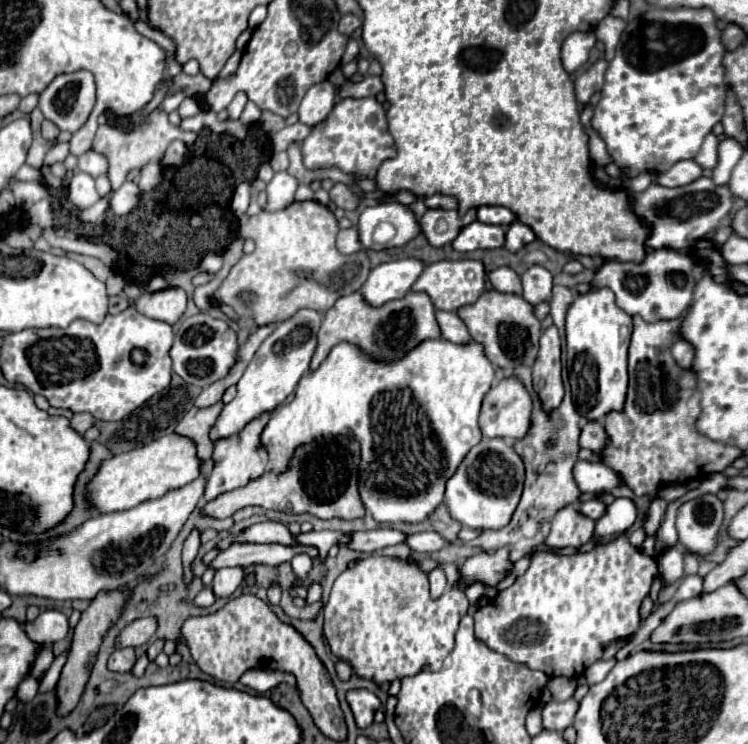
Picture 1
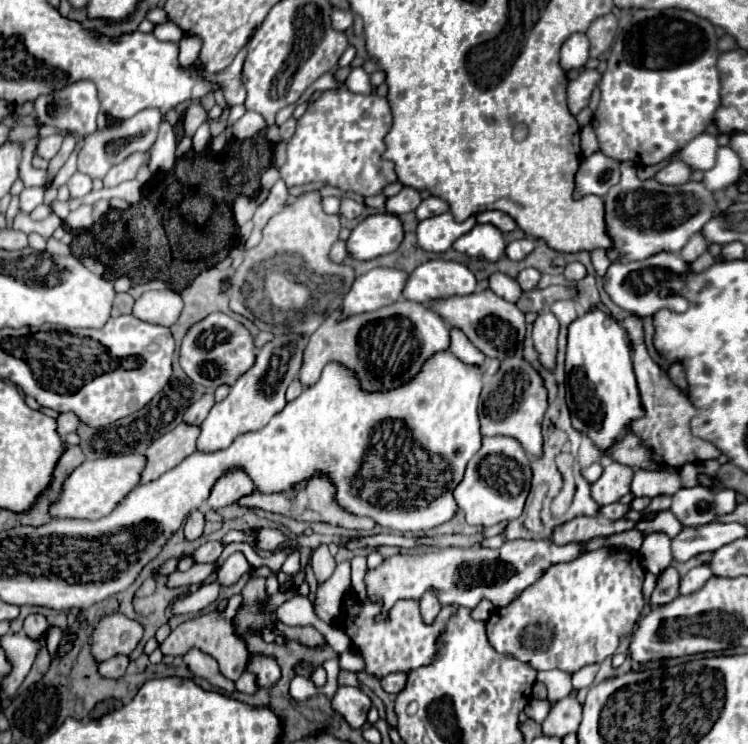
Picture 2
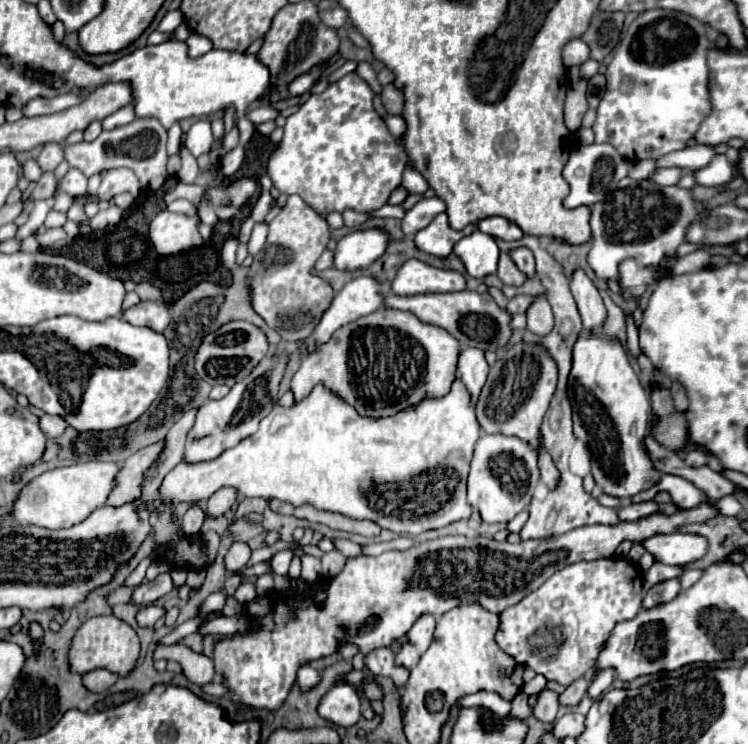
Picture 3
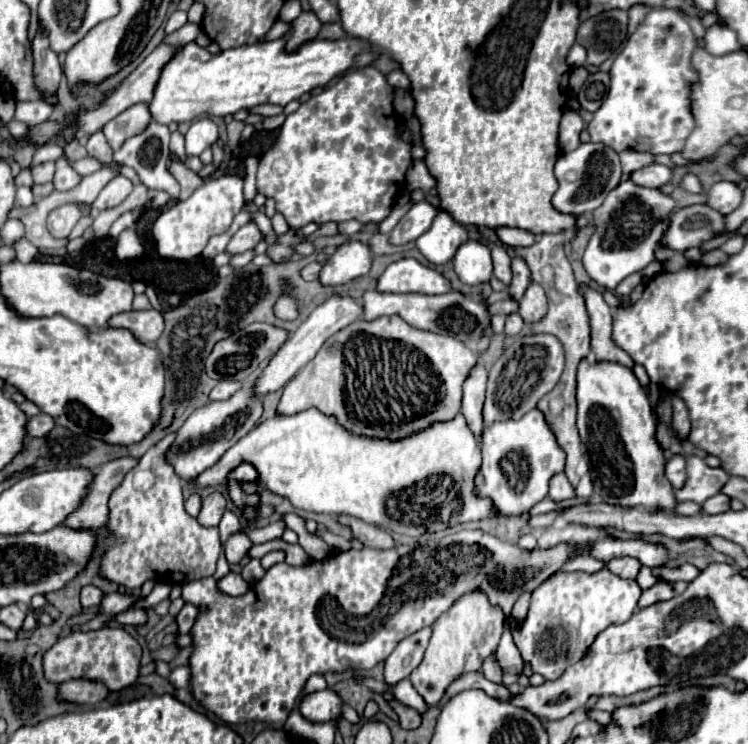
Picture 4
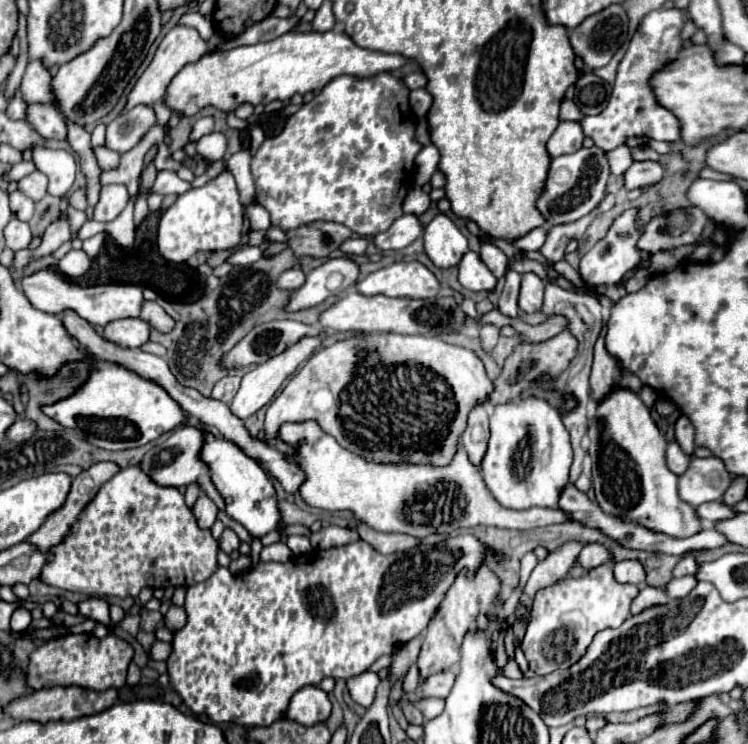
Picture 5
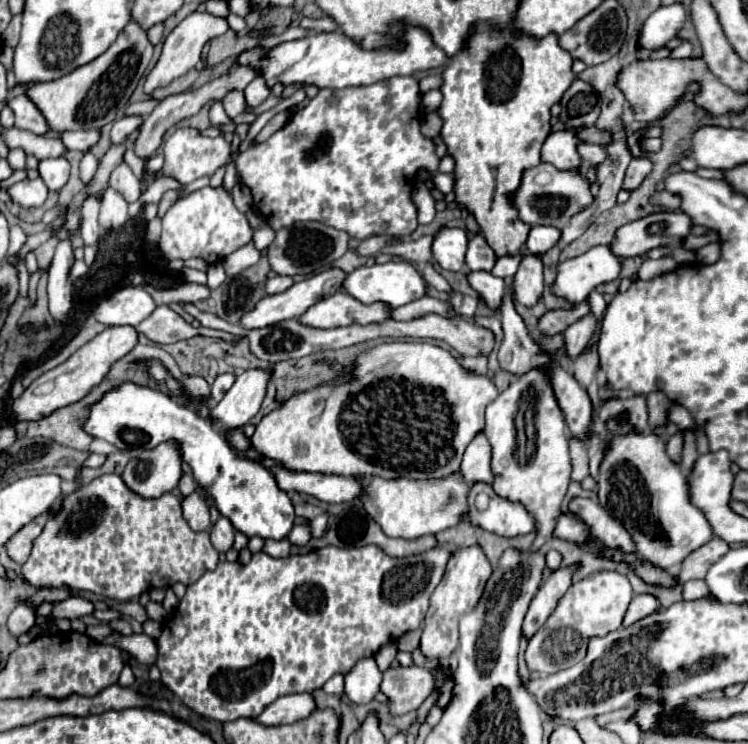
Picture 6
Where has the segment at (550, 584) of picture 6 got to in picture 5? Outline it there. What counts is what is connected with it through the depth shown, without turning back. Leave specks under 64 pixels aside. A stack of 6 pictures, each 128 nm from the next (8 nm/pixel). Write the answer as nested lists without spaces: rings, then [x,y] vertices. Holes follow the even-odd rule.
[[[592,542],[592,544],[586,544],[584,546],[584,550],[578,556],[578,562],[584,568],[596,568],[600,564],[612,564],[614,562],[614,556],[612,556],[612,552],[604,544]]]

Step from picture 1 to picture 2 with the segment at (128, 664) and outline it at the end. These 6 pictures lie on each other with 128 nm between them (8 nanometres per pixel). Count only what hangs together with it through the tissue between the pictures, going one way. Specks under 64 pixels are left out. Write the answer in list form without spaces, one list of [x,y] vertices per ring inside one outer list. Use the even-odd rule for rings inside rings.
[[[124,654],[114,656],[110,660],[104,660],[100,664],[100,674],[106,676],[106,678],[120,678],[120,676],[124,676],[124,672],[128,668],[128,662],[130,662],[130,658],[124,656]]]

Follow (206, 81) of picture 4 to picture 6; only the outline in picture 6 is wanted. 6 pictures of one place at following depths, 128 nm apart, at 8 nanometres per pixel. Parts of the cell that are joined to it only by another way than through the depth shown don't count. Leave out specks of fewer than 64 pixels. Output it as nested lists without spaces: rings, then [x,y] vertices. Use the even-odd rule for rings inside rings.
[[[408,28],[404,34],[406,50],[364,50],[354,44],[342,32],[320,32],[308,34],[306,38],[280,42],[272,48],[264,48],[256,44],[250,50],[244,50],[236,56],[238,66],[252,68],[258,76],[262,76],[268,88],[274,84],[302,84],[302,86],[316,86],[316,88],[346,88],[346,86],[366,86],[374,84],[392,76],[408,76],[418,70],[428,70],[446,64],[446,54],[432,42],[426,30],[422,28]]]

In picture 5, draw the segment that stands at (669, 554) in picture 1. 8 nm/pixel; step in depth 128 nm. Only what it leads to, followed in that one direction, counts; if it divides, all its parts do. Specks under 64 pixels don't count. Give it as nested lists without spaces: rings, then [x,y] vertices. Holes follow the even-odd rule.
[[[644,586],[640,590],[640,594],[634,598],[632,602],[632,614],[638,614],[650,606],[658,606],[658,604],[666,604],[670,598],[662,588],[654,588],[654,586]]]

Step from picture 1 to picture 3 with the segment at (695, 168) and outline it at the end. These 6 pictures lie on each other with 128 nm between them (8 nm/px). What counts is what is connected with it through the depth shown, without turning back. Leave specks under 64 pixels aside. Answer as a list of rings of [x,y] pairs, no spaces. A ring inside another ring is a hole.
[[[658,168],[650,176],[650,180],[656,182],[658,186],[674,186],[674,184],[678,184],[680,176],[682,176],[682,170],[680,168]]]

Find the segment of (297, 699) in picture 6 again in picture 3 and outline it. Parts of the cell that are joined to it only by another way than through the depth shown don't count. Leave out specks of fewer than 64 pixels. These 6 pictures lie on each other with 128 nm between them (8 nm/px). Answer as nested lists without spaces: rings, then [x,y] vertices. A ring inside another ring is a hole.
[[[338,684],[326,692],[318,706],[318,714],[332,724],[350,728],[362,718],[362,702],[354,686]]]

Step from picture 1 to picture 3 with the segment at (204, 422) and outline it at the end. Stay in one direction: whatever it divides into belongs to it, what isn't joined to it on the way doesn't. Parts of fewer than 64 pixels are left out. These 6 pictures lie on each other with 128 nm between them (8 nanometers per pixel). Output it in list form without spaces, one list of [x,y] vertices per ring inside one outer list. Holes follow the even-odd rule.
[[[160,440],[148,448],[142,448],[140,452],[132,454],[128,460],[124,460],[124,464],[118,472],[118,484],[112,490],[106,504],[120,506],[130,500],[136,500],[144,488],[144,474],[148,472],[148,468],[152,468],[152,464],[156,464],[162,450],[164,450],[164,440]]]

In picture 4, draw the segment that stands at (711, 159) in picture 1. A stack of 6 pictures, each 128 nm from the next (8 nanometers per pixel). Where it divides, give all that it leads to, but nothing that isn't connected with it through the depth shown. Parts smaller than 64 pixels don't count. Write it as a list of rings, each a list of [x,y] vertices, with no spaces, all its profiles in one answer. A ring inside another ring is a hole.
[[[626,150],[620,154],[620,162],[622,162],[622,170],[624,172],[636,172],[644,166],[654,164],[654,156],[648,152],[634,152],[634,150]]]

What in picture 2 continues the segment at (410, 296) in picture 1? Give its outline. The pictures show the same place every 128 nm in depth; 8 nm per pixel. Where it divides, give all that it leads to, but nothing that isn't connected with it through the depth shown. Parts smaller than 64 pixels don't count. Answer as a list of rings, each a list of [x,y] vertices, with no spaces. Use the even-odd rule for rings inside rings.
[[[398,300],[380,310],[348,316],[344,320],[340,320],[340,310],[336,310],[310,336],[300,368],[300,382],[302,386],[312,386],[320,378],[322,368],[328,362],[338,360],[360,376],[364,390],[390,390],[408,382],[428,356],[446,350],[448,344],[448,324],[444,324],[432,308],[420,302]]]

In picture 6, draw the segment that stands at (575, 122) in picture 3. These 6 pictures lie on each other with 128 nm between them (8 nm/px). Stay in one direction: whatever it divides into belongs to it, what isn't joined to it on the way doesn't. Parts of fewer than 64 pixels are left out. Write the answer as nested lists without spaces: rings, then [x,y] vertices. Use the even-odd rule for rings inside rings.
[[[572,130],[552,132],[542,146],[542,162],[550,162],[560,170],[570,170],[580,166],[580,154],[576,152],[580,138]]]

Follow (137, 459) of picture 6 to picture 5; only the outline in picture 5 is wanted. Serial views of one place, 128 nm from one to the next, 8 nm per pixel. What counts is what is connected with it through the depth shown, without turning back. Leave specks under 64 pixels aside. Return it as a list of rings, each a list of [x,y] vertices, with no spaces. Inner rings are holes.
[[[186,424],[178,430],[174,430],[174,434],[160,446],[154,446],[146,452],[146,456],[142,458],[142,470],[148,472],[158,484],[162,486],[188,486],[188,484],[198,484],[204,494],[208,494],[216,506],[220,510],[224,510],[224,498],[220,496],[220,492],[216,492],[210,476],[208,476],[208,464],[204,464],[204,460],[200,460],[200,448],[204,446],[204,432],[194,424]]]

